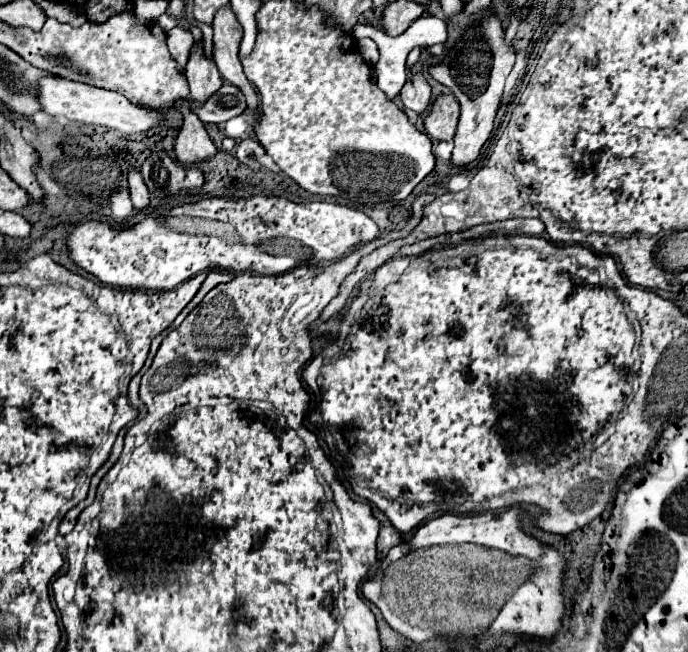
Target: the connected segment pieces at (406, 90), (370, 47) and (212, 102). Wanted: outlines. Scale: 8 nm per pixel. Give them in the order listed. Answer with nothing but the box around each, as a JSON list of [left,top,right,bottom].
[[399,75,431,115],[357,39,379,67],[191,83,247,123]]

